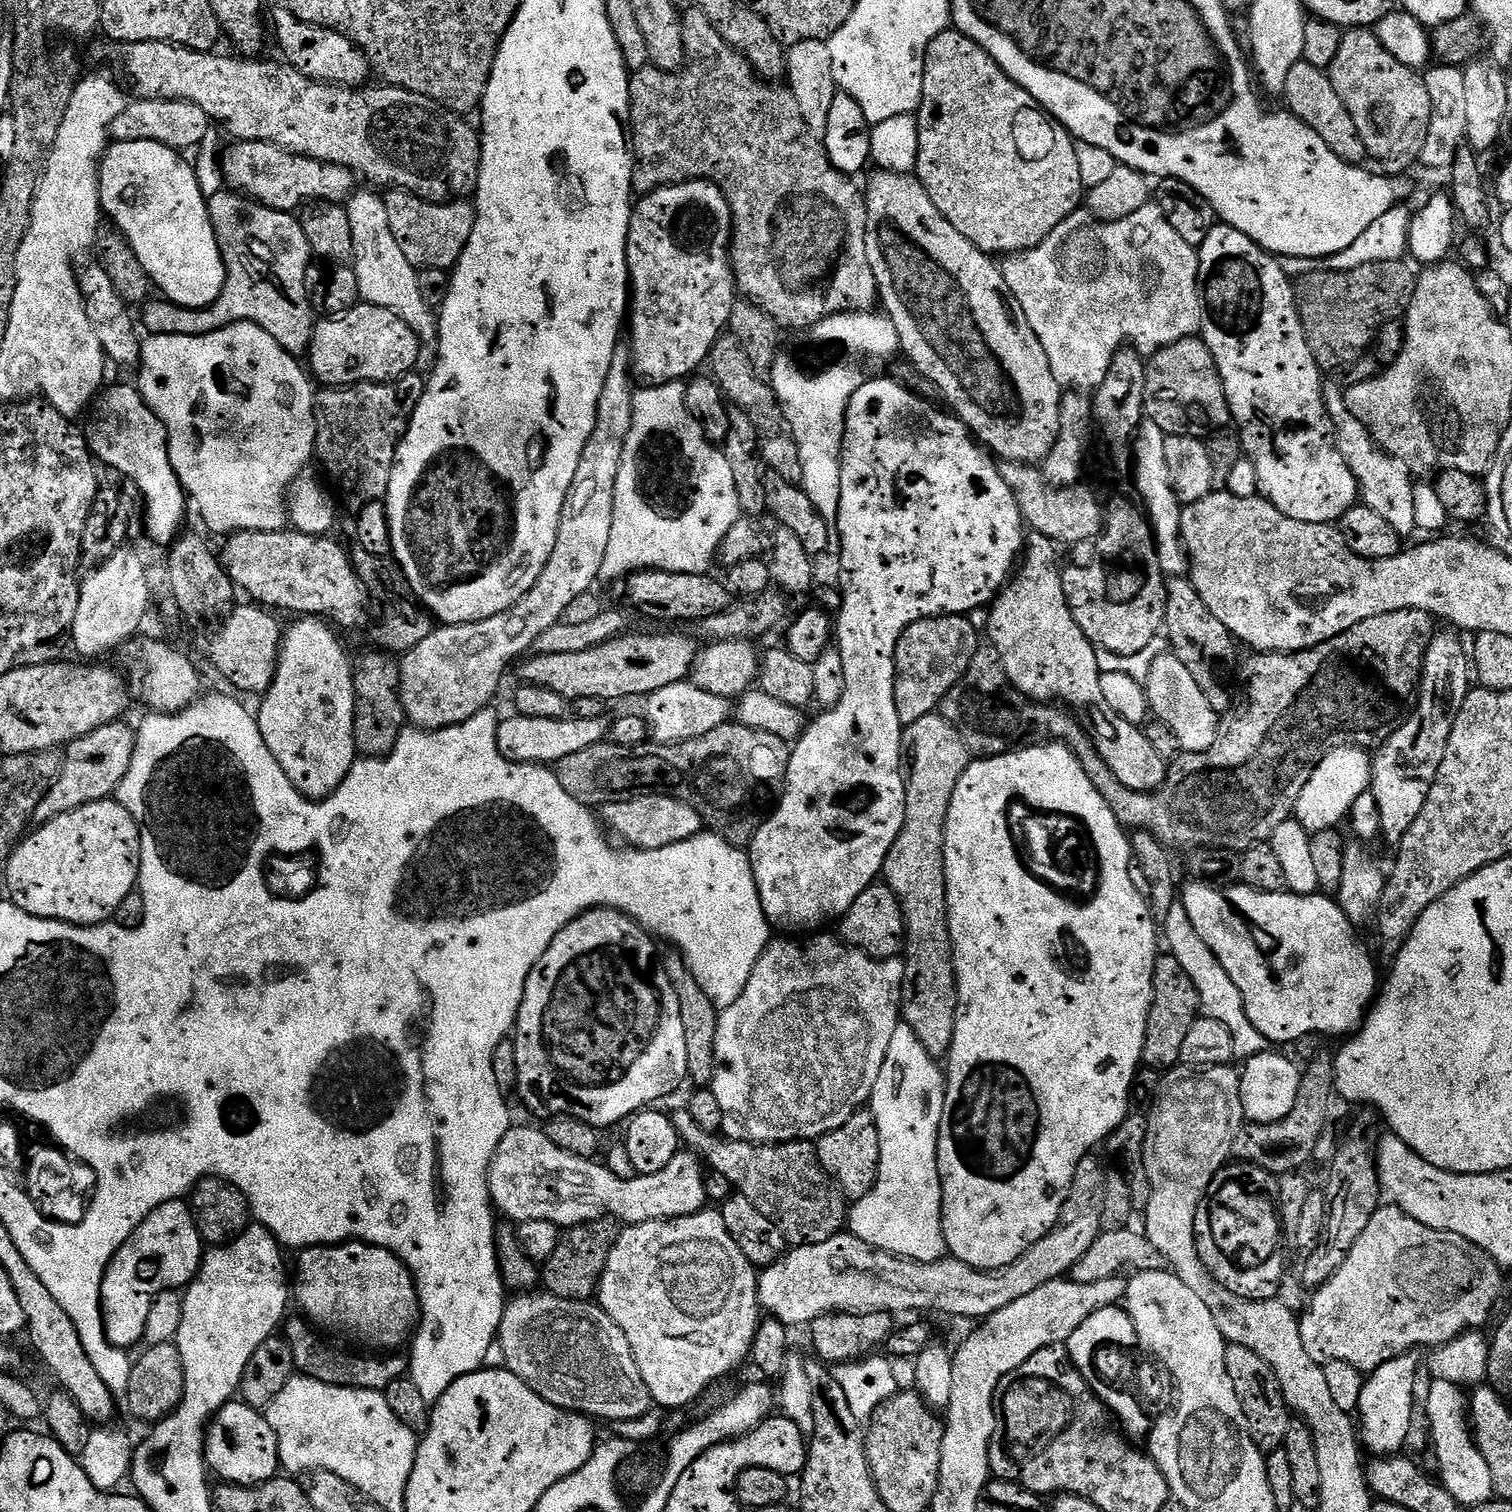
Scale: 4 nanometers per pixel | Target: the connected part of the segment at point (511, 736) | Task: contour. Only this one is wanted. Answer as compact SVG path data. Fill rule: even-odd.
M515 714L506 715L498 726L498 750L507 760L519 764L543 764L555 766L566 754L578 754L586 746L601 743L609 735L610 724L604 718L526 718Z

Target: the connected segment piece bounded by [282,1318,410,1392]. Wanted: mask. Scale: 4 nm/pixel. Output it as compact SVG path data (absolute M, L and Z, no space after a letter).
M289 1319L282 1328L283 1335L294 1354L296 1372L299 1375L309 1376L318 1382L326 1382L343 1388L365 1388L371 1392L383 1392L390 1386L390 1382L401 1379L409 1371L409 1361L405 1357L403 1360L400 1354L364 1354L368 1356L360 1357L347 1356L344 1352L335 1352L330 1345L323 1344L311 1332L313 1329L307 1319L299 1319L292 1321Z

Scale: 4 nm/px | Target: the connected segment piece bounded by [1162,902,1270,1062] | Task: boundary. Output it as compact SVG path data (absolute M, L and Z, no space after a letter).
M1177 902L1171 906L1166 922L1162 925L1162 940L1163 943L1164 940L1168 943L1167 951L1170 955L1178 958L1178 962L1182 962L1186 974L1190 974L1190 979L1194 981L1194 990L1198 990L1200 995L1200 1007L1203 1015L1222 1022L1222 1026L1226 1026L1226 1030L1230 1030L1230 1038L1234 1038L1235 1059L1243 1062L1260 1052L1269 1051L1270 1045L1267 1038L1258 1034L1258 1030L1254 1030L1250 1018L1246 1018L1246 1006L1242 1002L1242 994L1238 994L1238 986L1234 986L1234 982L1230 982L1230 974L1226 974L1226 970L1222 970L1222 962L1218 962L1218 958L1214 958L1210 946L1206 946L1206 942L1202 942L1202 938L1198 938L1194 926L1190 926L1190 914L1186 914L1184 903Z

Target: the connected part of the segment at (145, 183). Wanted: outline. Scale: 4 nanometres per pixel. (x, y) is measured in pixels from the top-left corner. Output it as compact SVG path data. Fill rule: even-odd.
M158 142L113 143L100 162L100 206L103 215L112 219L109 221L128 239L134 254L138 254L138 262L142 262L149 281L155 287L157 284L171 303L182 308L206 308L222 294L226 278L224 255L220 253L195 167L180 156L183 155L177 149Z

